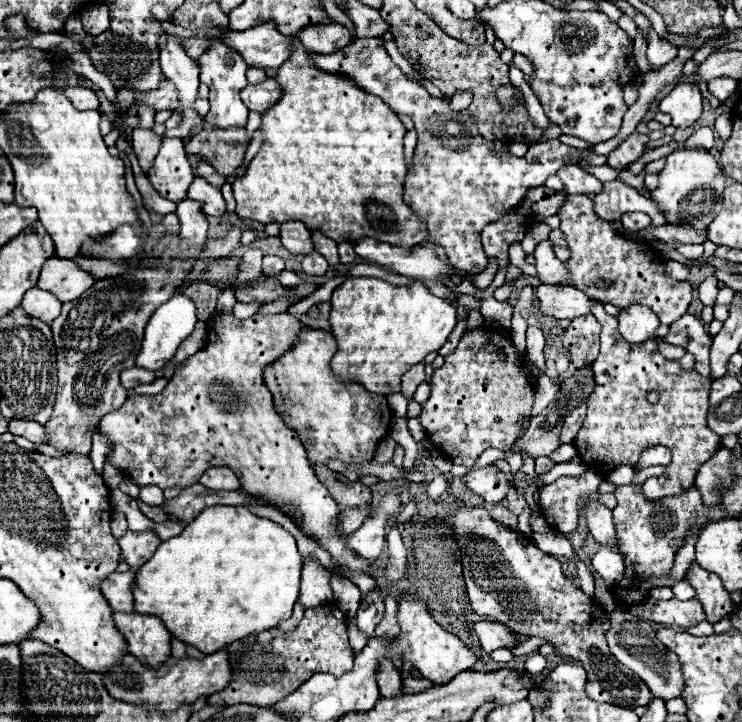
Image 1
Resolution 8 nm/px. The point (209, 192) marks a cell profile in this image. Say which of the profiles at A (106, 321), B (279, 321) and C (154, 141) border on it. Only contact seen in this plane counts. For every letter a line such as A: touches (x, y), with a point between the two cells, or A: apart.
A: touches (200, 205)
B: apart
C: apart

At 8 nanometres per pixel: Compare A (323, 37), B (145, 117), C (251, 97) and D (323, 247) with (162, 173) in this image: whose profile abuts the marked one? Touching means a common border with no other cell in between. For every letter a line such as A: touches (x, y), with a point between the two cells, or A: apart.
A: apart
B: apart
C: apart
D: apart

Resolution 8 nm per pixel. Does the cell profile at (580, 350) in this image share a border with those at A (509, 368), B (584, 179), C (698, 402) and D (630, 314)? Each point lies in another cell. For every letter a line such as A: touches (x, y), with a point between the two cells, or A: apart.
A: apart
B: apart
C: touches (599, 336)
D: apart

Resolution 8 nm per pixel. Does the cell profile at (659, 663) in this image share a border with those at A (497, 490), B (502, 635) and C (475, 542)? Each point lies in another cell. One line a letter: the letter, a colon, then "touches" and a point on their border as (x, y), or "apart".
A: apart
B: apart
C: touches (621, 662)

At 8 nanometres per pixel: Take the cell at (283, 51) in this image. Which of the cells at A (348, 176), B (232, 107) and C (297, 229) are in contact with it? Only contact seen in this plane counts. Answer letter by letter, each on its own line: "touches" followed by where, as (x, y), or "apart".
A: touches (289, 55)
B: touches (235, 50)
C: apart

